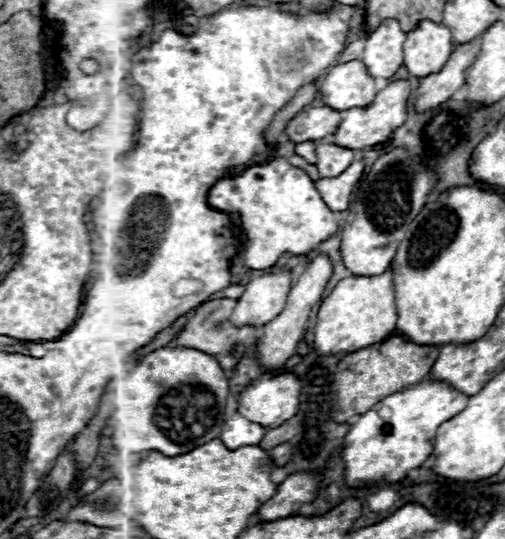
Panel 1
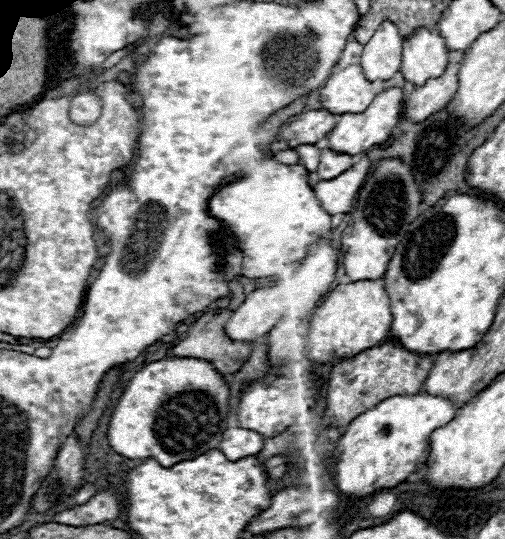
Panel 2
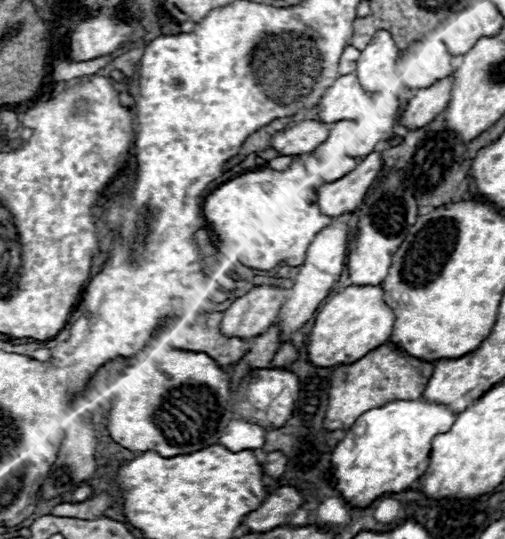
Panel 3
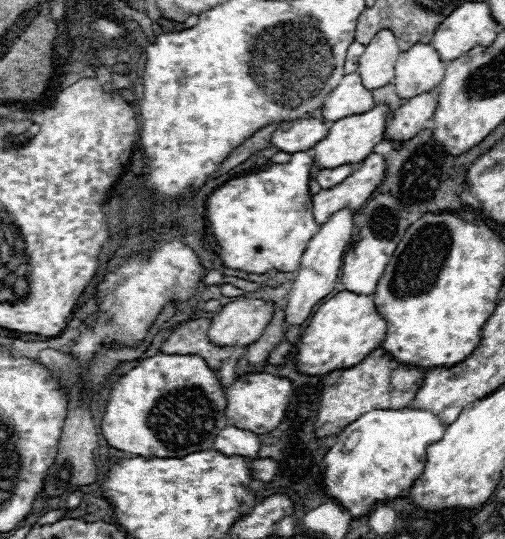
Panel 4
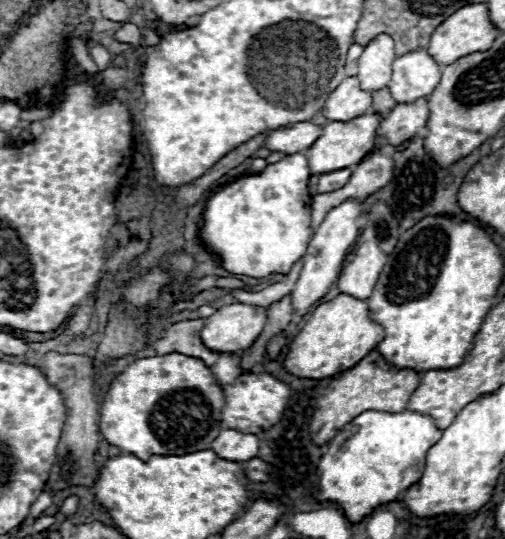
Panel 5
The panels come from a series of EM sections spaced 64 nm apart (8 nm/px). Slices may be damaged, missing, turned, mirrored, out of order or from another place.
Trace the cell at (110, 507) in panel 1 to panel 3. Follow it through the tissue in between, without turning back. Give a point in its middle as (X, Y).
(93, 509)

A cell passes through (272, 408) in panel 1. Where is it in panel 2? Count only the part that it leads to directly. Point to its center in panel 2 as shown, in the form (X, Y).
(269, 407)

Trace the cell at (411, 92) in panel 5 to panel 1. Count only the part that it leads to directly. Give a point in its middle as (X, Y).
(426, 50)

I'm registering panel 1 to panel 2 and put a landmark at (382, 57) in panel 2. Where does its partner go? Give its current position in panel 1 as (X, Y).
(383, 56)

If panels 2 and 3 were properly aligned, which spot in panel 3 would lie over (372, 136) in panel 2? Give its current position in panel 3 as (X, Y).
(377, 136)

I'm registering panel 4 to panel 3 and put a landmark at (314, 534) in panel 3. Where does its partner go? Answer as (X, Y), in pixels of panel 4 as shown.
(310, 538)

